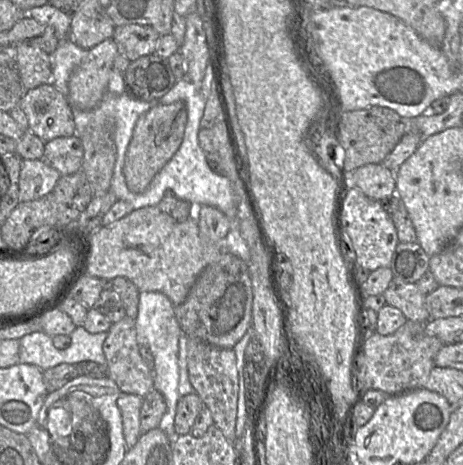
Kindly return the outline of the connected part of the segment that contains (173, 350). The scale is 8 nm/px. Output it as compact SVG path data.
M140 292L138 313L137 317L135 318L135 327L137 333L138 347L139 344L148 346L154 357L154 370L153 370L154 388L162 393L167 405L167 409L159 423L158 428L160 428L167 435L172 447L172 442L174 442L176 438L174 423L176 408L178 400L180 398L178 392L179 385L178 352L179 352L179 338L182 335L182 329L175 316L174 304L170 301L170 299L166 295L160 292Z

